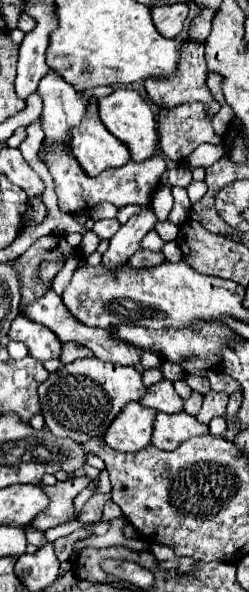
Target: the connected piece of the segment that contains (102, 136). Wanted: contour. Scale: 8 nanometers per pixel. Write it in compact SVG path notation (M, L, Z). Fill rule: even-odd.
M90 103L82 123L70 131L72 153L76 155L82 169L92 177L102 173L108 167L120 167L130 161L128 145L124 145L122 141L116 141L116 137L108 133L108 129L98 117L98 111L94 109L96 105Z

